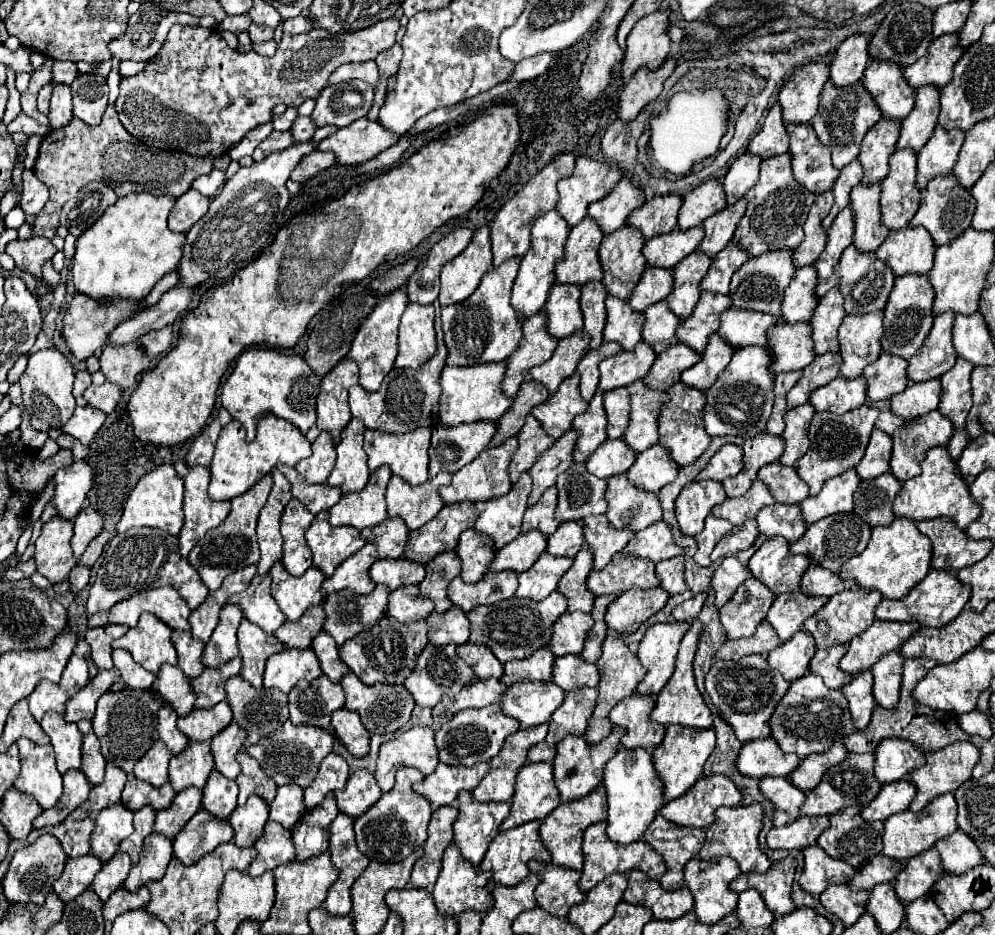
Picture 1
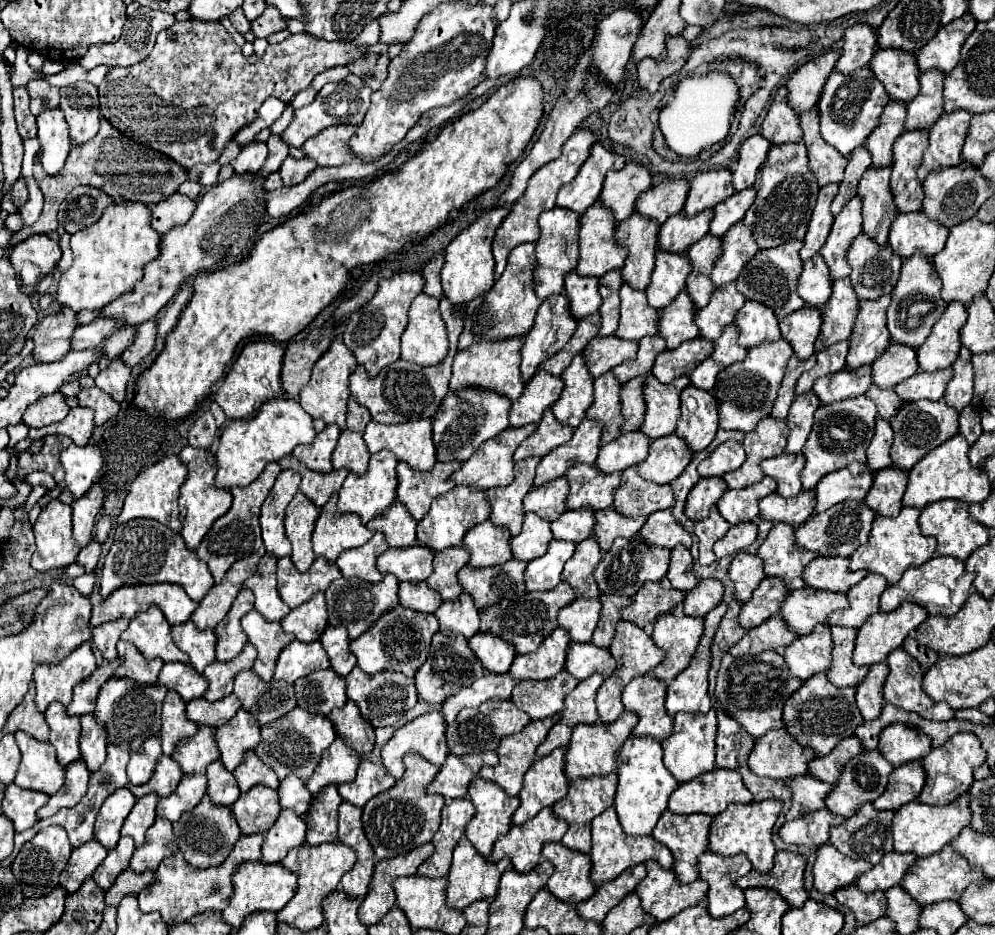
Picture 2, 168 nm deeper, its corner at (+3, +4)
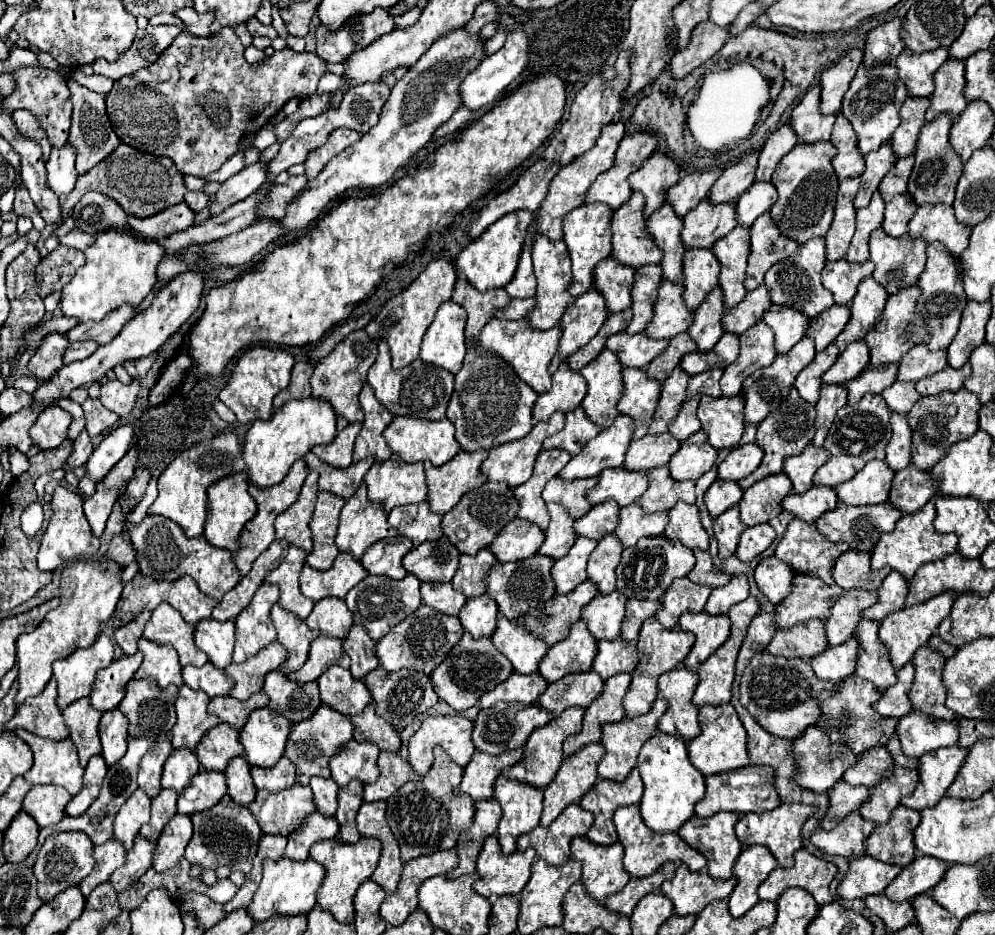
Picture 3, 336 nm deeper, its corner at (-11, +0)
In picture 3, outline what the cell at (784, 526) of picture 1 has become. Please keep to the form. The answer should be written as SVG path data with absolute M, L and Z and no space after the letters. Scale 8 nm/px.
M812 487L802 495L790 493L782 499L782 511L792 513L794 517L814 523L820 515L826 511L832 511L836 507L836 491L832 487Z

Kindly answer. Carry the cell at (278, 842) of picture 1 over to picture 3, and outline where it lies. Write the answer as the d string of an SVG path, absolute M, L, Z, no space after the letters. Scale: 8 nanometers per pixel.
M310 813L304 823L288 835L288 845L284 851L284 857L294 861L308 859L308 851L314 843L326 841L336 837L336 819L334 817L322 817L320 813Z

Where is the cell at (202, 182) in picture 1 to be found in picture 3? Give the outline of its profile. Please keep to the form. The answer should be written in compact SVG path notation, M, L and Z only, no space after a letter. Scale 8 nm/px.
M188 191L186 197L184 197L184 201L186 201L188 207L192 207L196 213L210 205L210 197L208 197L206 193L202 193L202 191Z

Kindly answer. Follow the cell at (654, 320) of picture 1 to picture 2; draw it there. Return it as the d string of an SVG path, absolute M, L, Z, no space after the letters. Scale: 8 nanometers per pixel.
M684 291L666 309L662 309L658 333L666 339L668 349L676 349L680 343L696 339L700 335L694 323L694 313L696 305L694 301L690 301L690 295Z

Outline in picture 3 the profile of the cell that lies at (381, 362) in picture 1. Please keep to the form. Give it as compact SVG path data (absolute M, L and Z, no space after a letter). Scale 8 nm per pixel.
M436 259L428 263L428 267L416 277L414 283L410 283L404 291L394 295L392 299L386 301L382 311L364 327L368 337L372 337L374 343L386 341L390 347L390 357L392 357L392 369L402 369L408 363L412 363L418 357L420 351L420 341L430 327L436 309L440 303L448 301L452 295L456 283L456 269L452 263L446 259Z

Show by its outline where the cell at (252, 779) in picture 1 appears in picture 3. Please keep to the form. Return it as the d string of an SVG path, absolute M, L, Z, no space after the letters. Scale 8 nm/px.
M282 757L274 767L250 769L250 773L252 773L256 789L280 791L280 789L288 789L288 787L292 787L296 783L296 779L294 779L296 769L286 757Z

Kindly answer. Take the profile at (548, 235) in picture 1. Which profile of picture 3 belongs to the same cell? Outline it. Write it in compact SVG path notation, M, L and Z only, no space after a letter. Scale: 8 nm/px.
M602 203L582 205L582 207L570 211L564 217L564 243L566 243L568 255L572 259L572 283L570 283L568 291L574 297L592 289L592 269L594 269L594 265L598 261L606 259L608 253L612 251L612 245L610 245L610 237L612 237L610 217L612 217L612 211Z

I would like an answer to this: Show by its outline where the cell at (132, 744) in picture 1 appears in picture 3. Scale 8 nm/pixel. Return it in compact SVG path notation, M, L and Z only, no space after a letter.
M132 679L126 685L126 695L120 701L118 709L124 713L128 719L128 735L138 737L138 739L150 739L150 741L160 741L166 739L176 723L176 713L174 713L174 701L178 695L178 687L170 685L166 689L158 687L156 681L152 679Z

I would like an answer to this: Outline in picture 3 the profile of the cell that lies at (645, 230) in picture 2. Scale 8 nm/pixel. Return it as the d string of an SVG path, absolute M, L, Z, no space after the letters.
M664 203L656 213L646 219L646 233L654 239L654 243L662 251L662 281L680 283L682 281L682 255L684 245L680 241L682 219L674 213L674 209Z

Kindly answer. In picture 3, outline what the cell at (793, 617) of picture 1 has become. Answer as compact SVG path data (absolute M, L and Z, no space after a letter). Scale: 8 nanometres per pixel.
M844 591L834 599L830 617L824 619L824 629L830 645L840 645L852 637L852 629L860 621L860 613L878 601L874 591Z

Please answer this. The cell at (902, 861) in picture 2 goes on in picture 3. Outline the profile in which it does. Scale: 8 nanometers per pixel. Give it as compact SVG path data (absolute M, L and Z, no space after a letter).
M916 857L898 877L886 887L886 895L892 901L910 901L912 897L930 891L944 875L946 863L936 857Z

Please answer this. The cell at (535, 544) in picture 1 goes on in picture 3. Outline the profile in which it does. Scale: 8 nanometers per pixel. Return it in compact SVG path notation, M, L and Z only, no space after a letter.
M548 503L548 513L550 513L550 525L544 531L546 539L540 545L538 553L552 557L552 559L560 559L568 553L568 549L574 545L576 541L576 531L574 531L574 519L564 511L562 505L554 505Z

